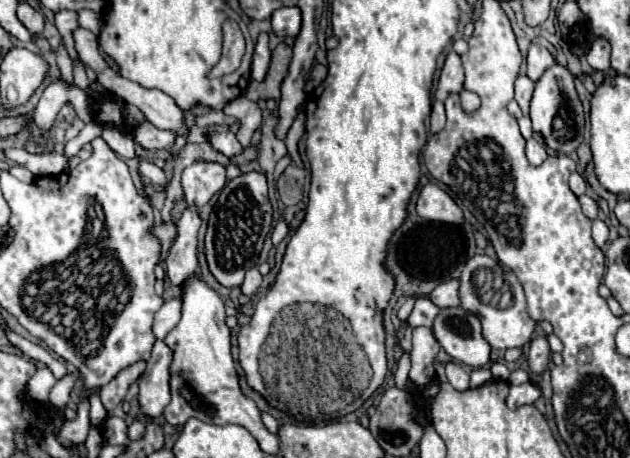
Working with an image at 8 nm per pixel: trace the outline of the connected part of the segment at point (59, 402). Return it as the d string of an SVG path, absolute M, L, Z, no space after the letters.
M74 372L74 374L66 374L62 380L58 380L58 382L54 384L54 388L50 390L50 402L52 402L56 408L64 408L64 406L66 406L68 398L70 398L70 390L72 390L72 386L74 386L74 382L76 382L78 378L80 378L80 374Z

